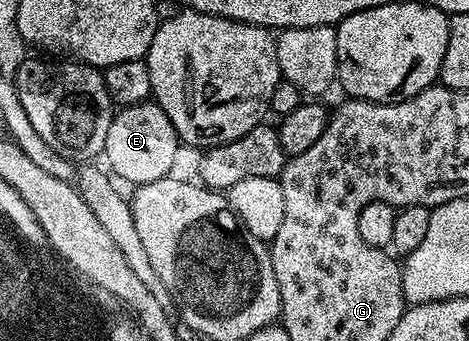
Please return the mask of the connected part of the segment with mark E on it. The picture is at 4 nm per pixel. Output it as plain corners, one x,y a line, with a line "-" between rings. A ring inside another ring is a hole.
156,101
140,102
134,106
120,107
107,128
107,144
103,155
109,161
108,169
125,182
133,182
134,187
151,184
151,180
168,178
174,173
173,165
177,162
179,139
167,112

